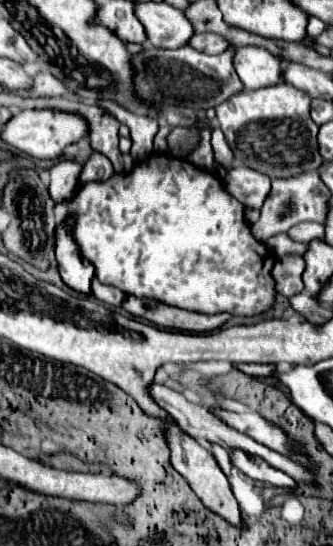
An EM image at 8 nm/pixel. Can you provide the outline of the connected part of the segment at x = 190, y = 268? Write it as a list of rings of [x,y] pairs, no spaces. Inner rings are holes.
[[[151,154],[145,162],[137,164],[129,174],[113,174],[107,182],[89,182],[89,184],[81,186],[77,190],[77,194],[75,194],[75,198],[71,202],[67,202],[67,208],[69,208],[69,214],[77,216],[73,236],[75,236],[77,244],[81,246],[81,256],[85,256],[87,260],[93,262],[95,276],[99,278],[99,282],[109,284],[109,286],[117,286],[125,294],[155,298],[155,300],[161,300],[165,304],[195,310],[195,312],[203,312],[203,314],[231,312],[233,316],[257,316],[257,314],[269,310],[273,306],[273,302],[275,302],[277,292],[275,292],[275,280],[271,276],[271,268],[275,264],[273,252],[269,256],[267,246],[253,238],[253,234],[249,230],[249,224],[245,222],[243,204],[239,200],[235,200],[233,196],[229,196],[229,192],[225,192],[223,184],[211,172],[199,170],[187,160],[175,158],[171,154]]]

